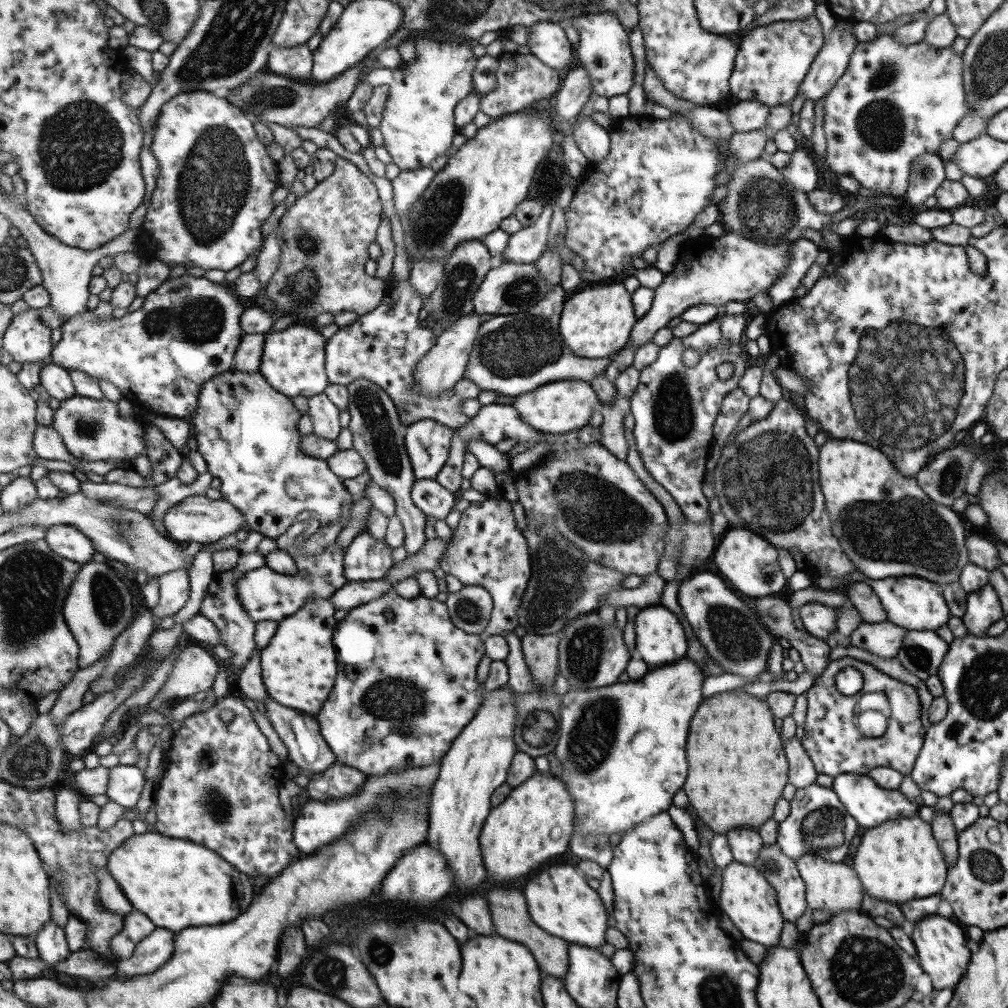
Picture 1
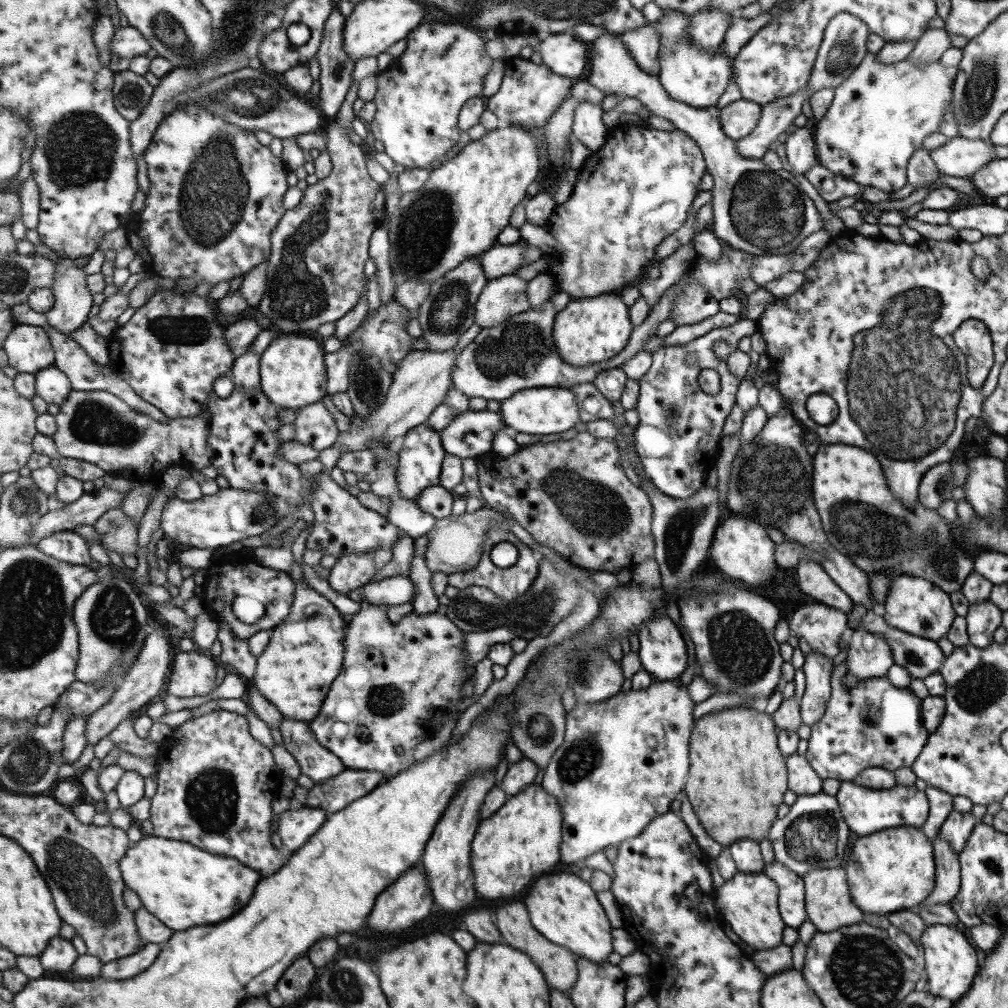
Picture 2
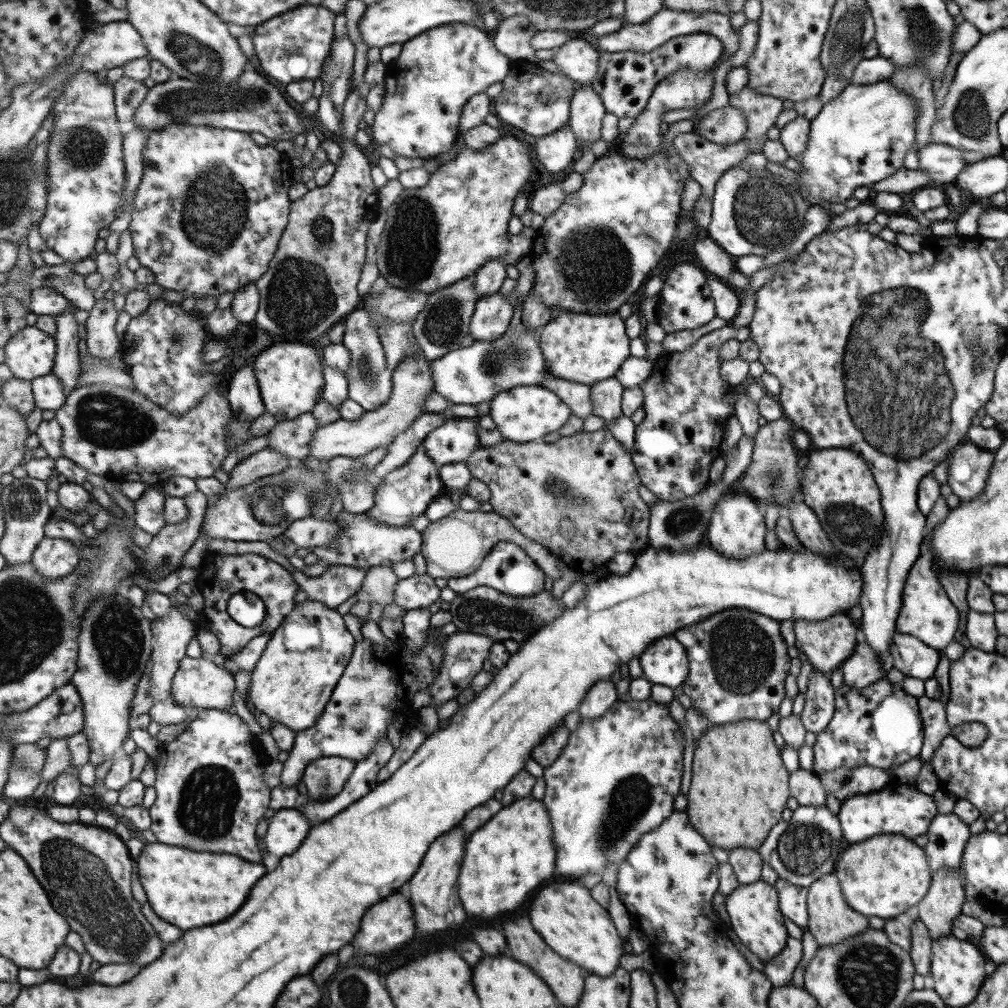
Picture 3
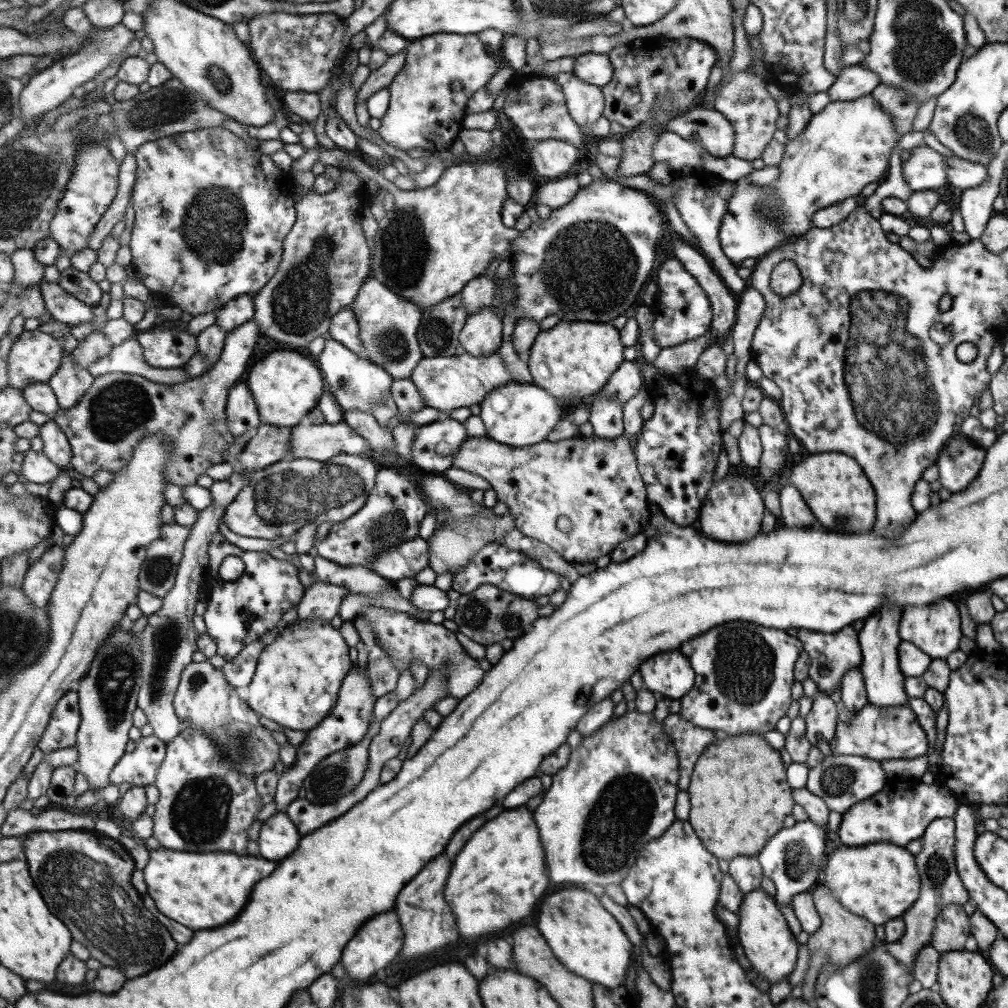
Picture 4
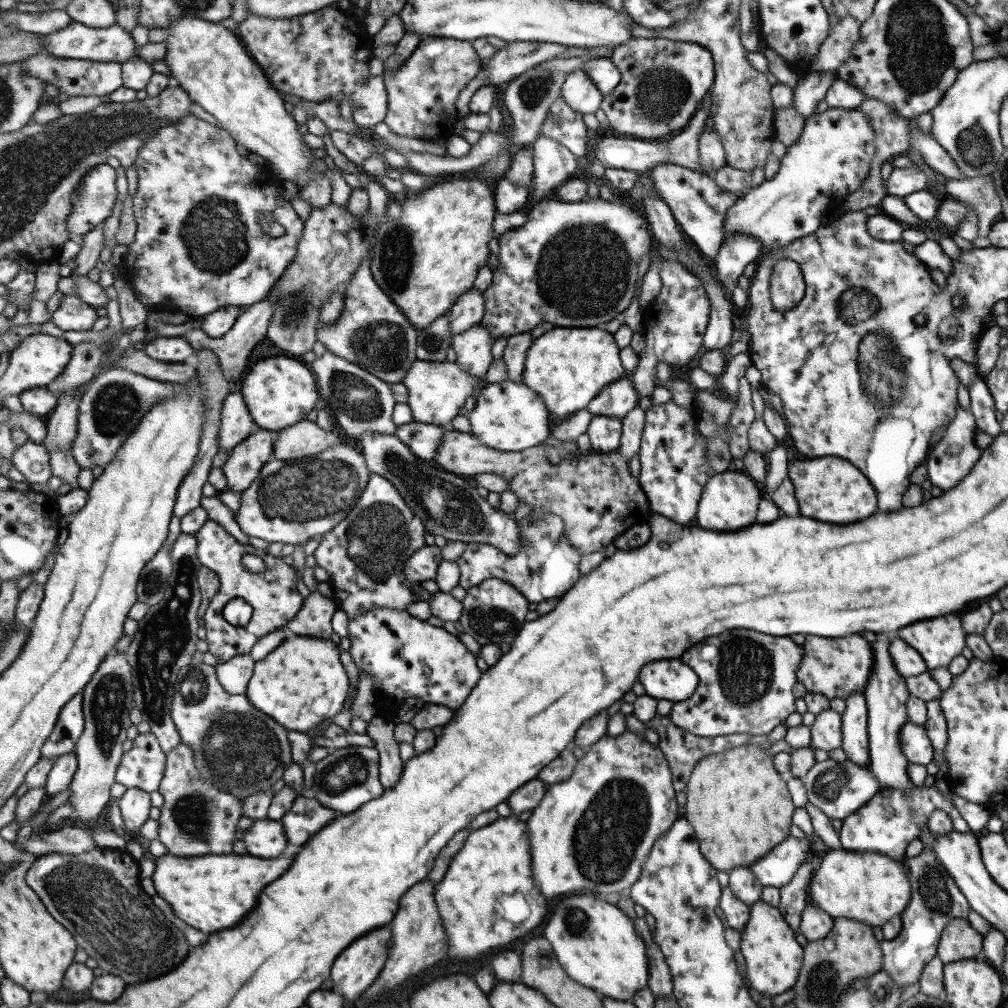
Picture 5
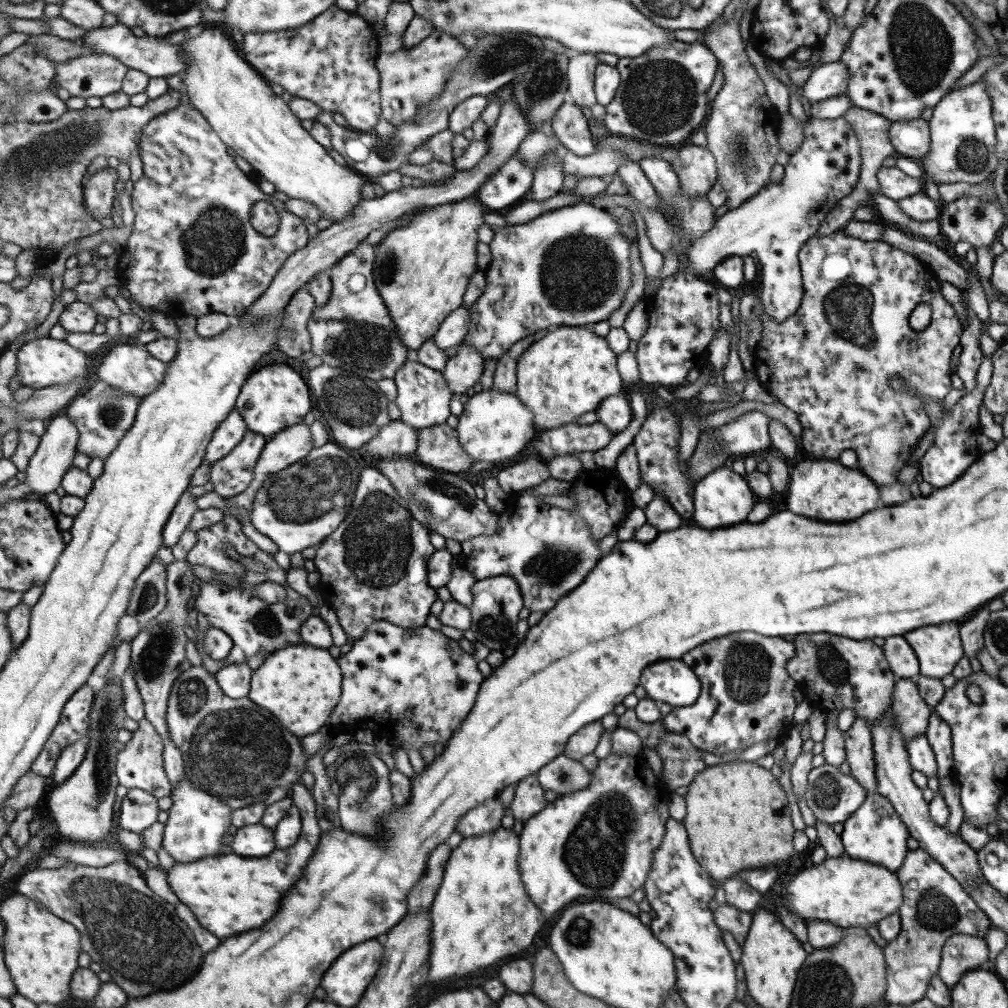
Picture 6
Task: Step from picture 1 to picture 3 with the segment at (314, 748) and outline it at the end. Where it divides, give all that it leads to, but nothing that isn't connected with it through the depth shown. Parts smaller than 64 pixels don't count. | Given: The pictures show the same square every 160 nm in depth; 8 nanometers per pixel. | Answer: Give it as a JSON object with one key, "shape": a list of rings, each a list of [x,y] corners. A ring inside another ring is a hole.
{"shape":[[[323,757],[313,760],[304,774],[309,796],[316,802],[330,802],[341,794],[357,763],[343,757]]]}

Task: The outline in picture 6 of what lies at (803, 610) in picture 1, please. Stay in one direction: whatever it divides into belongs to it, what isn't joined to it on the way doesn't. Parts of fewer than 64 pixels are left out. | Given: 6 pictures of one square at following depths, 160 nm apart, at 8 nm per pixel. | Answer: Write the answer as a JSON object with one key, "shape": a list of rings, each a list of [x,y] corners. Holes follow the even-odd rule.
{"shape":[[[801,634],[795,636],[793,642],[795,654],[786,664],[787,674],[796,682],[804,700],[813,702],[813,694],[823,700],[823,711],[839,712],[842,708],[851,708],[857,717],[871,724],[876,718],[890,708],[890,698],[895,683],[895,675],[891,672],[881,648],[869,640],[847,640],[843,636],[831,634]]]}

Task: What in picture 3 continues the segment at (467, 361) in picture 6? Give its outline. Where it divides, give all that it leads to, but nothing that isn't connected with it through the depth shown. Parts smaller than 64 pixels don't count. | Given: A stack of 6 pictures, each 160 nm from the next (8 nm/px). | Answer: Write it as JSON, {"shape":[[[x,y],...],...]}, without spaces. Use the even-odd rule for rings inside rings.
{"shape":[[[505,294],[480,298],[471,322],[469,334],[476,340],[497,340],[512,326],[516,306]]]}

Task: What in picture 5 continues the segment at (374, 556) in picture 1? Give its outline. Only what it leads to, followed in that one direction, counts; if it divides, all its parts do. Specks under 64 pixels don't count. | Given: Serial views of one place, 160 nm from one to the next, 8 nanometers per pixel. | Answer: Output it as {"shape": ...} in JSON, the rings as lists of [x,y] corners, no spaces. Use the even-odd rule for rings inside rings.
{"shape":[[[318,591],[310,593],[310,595],[305,599],[306,603],[303,605],[301,611],[298,615],[290,620],[287,624],[287,631],[293,635],[303,635],[312,637],[321,637],[323,639],[329,639],[329,636],[333,634],[333,614],[338,610],[338,604],[334,598],[328,598],[320,594]]]}

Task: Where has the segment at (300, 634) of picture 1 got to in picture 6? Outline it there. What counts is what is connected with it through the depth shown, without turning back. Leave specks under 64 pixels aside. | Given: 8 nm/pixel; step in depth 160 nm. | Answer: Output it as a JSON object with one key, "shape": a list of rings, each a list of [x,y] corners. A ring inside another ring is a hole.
{"shape":[[[305,642],[301,645],[283,648],[275,652],[273,656],[269,656],[259,670],[254,670],[248,697],[255,704],[271,710],[299,738],[315,734],[323,728],[327,720],[330,720],[330,716],[334,714],[335,708],[342,700],[344,674],[339,659],[340,657],[331,656],[329,649],[317,648]]]}

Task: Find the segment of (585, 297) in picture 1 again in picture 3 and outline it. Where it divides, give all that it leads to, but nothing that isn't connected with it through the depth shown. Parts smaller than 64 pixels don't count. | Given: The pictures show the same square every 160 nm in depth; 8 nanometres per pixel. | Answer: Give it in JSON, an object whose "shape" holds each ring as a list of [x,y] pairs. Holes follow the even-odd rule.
{"shape":[[[563,312],[541,329],[543,356],[547,368],[559,378],[593,386],[615,377],[621,366],[632,356],[632,338],[627,334],[626,320],[615,314],[579,314]]]}

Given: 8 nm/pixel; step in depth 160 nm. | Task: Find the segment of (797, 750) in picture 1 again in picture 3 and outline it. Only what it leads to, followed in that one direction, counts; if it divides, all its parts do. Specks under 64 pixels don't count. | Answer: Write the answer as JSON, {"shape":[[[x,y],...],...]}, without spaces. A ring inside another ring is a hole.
{"shape":[[[800,767],[793,769],[793,772],[788,774],[788,790],[790,798],[799,805],[816,806],[816,808],[825,806],[825,790],[811,771]]]}

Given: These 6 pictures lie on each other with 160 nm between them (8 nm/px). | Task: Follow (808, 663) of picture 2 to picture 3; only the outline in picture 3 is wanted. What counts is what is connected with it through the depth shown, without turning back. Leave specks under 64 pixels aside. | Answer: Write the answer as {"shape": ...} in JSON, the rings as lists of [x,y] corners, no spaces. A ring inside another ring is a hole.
{"shape":[[[813,670],[807,680],[804,705],[799,717],[803,728],[814,734],[827,726],[834,711],[834,689],[828,677]]]}

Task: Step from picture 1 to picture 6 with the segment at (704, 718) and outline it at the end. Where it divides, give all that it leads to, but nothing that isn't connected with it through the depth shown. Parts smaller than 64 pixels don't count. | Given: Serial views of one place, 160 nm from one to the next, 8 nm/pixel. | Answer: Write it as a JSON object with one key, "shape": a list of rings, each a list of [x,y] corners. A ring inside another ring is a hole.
{"shape":[[[727,761],[706,767],[697,774],[686,794],[687,816],[684,823],[690,836],[694,855],[709,875],[716,880],[734,876],[739,870],[763,868],[786,862],[795,853],[792,847],[794,834],[787,798],[771,772],[753,761]]]}

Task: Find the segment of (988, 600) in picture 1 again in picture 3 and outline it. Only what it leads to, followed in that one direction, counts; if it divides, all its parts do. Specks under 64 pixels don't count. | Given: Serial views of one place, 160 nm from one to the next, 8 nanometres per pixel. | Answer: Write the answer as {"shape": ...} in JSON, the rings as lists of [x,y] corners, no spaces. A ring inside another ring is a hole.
{"shape":[[[966,612],[965,636],[971,647],[993,652],[998,632],[994,627],[994,613]]]}

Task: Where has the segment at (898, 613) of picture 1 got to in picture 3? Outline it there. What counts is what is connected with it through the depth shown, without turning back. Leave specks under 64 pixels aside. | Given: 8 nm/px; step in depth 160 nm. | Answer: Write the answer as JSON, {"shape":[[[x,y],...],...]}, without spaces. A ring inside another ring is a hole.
{"shape":[[[939,495],[929,514],[926,515],[925,526],[923,526],[923,542],[919,548],[920,554],[911,570],[909,570],[909,574],[907,574],[907,580],[905,580],[905,586],[903,586],[903,596],[901,596],[900,611],[895,619],[897,633],[914,636],[936,651],[943,650],[946,644],[954,640],[953,633],[957,628],[957,622],[959,622],[958,610],[954,604],[951,604],[950,600],[947,600],[948,596],[945,596],[943,587],[937,584],[935,574],[931,571],[932,554],[928,542],[931,532],[933,532],[935,526],[943,523],[948,510],[945,499]]]}

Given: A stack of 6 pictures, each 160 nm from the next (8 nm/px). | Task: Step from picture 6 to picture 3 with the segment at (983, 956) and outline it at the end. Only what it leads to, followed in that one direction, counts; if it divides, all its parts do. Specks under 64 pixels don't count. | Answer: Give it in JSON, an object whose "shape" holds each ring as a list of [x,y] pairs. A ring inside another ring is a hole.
{"shape":[[[938,868],[930,877],[930,885],[917,904],[918,919],[925,925],[931,940],[951,935],[952,920],[961,914],[965,902],[958,869]]]}

